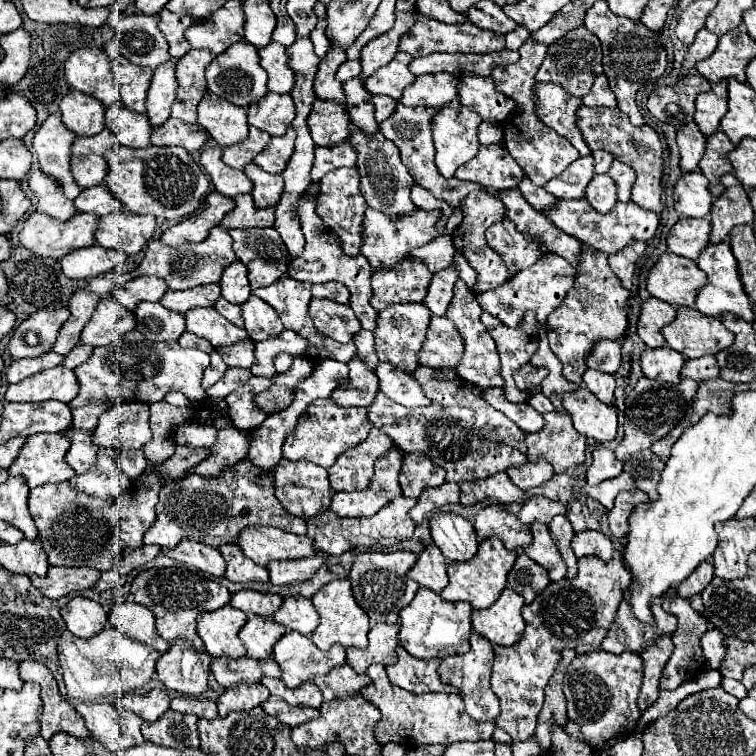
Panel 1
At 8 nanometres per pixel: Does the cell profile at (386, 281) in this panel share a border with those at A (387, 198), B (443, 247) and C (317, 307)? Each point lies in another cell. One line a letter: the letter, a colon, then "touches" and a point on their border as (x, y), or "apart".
A: apart
B: touches (422, 260)
C: apart

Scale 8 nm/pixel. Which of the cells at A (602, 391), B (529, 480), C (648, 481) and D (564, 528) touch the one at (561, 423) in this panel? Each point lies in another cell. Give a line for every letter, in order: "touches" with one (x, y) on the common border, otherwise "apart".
A: apart
B: touches (545, 460)
C: apart
D: apart

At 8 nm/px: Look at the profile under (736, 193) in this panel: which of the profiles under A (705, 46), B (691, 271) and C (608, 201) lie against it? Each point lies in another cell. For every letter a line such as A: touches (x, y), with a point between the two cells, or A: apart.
A: apart
B: apart
C: apart

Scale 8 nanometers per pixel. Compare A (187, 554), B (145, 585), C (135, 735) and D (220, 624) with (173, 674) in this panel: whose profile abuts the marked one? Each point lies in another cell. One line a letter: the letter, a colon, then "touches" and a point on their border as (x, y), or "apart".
A: apart
B: touches (188, 641)
C: apart
D: touches (208, 652)

